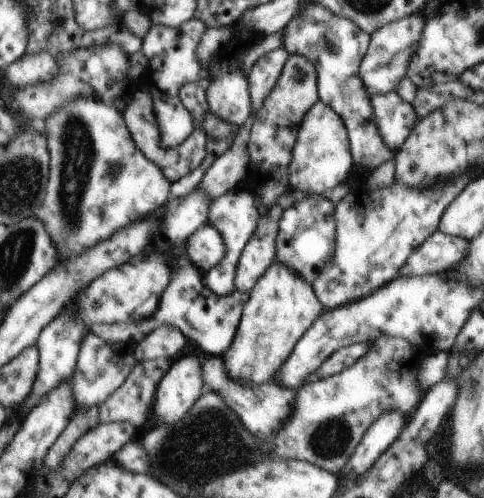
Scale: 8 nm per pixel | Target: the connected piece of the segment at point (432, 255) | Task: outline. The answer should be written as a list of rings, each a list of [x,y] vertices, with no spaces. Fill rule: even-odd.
[[[436,232],[406,260],[400,276],[424,276],[454,270],[468,254],[468,240]]]

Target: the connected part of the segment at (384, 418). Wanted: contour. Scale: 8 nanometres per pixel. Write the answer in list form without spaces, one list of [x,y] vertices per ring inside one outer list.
[[[400,410],[384,412],[370,424],[364,438],[358,443],[353,455],[350,456],[343,473],[349,479],[362,477],[365,472],[390,448],[390,444],[400,436],[404,428],[404,414]]]

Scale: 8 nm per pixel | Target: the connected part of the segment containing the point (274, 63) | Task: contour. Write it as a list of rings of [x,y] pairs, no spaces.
[[[280,47],[260,56],[256,64],[252,66],[247,80],[249,81],[252,106],[255,109],[259,109],[264,104],[266,96],[270,96],[270,92],[281,78],[286,60],[289,58],[289,51]]]

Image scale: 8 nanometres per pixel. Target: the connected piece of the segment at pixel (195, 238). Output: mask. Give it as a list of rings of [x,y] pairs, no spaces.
[[[206,224],[196,234],[192,234],[186,242],[186,254],[202,272],[208,272],[224,258],[224,240],[216,228]]]

